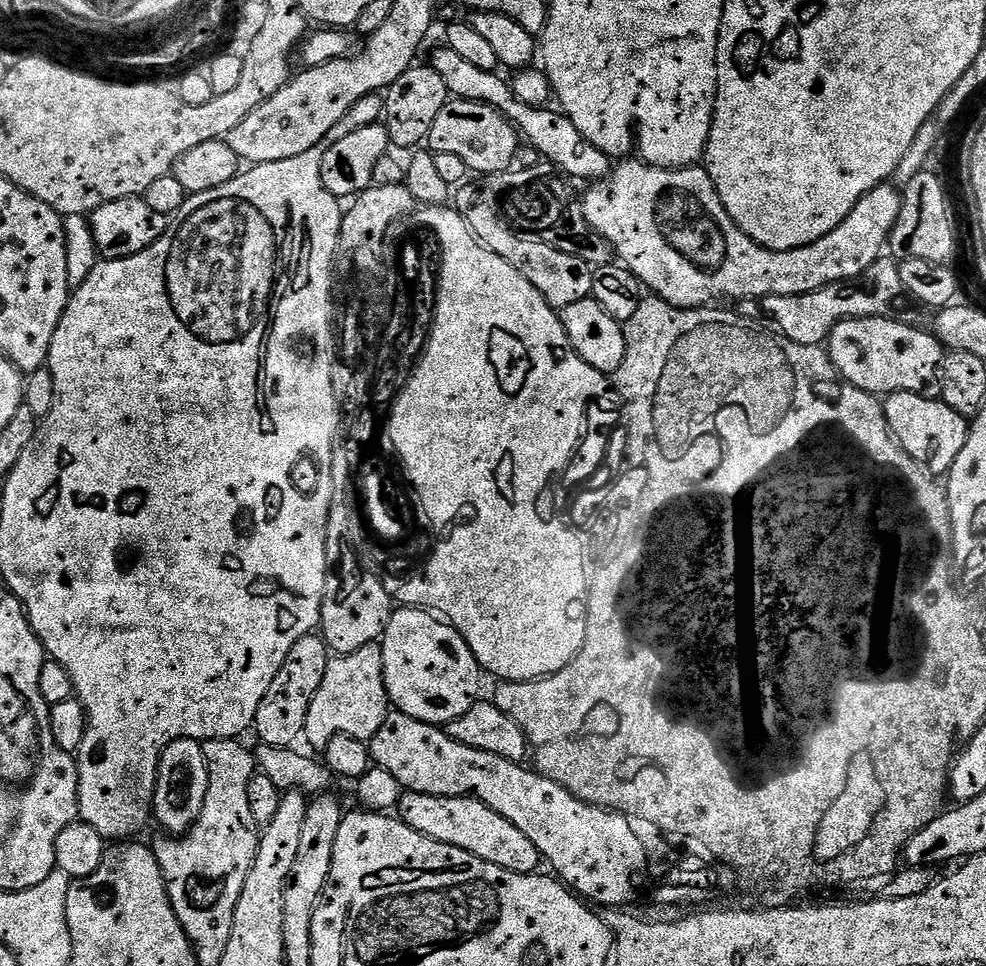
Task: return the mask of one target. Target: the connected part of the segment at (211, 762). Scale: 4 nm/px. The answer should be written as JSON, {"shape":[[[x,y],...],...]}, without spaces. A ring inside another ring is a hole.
{"shape":[[[236,738],[203,741],[208,786],[202,812],[187,832],[179,836],[162,834],[150,846],[163,872],[171,908],[188,937],[196,936],[196,928],[192,928],[192,916],[196,912],[192,908],[204,904],[200,900],[204,892],[212,892],[220,904],[228,896],[232,909],[237,909],[242,887],[257,857],[261,829],[250,811],[248,792],[250,778],[256,775],[258,765],[253,749],[240,743],[244,742]]]}

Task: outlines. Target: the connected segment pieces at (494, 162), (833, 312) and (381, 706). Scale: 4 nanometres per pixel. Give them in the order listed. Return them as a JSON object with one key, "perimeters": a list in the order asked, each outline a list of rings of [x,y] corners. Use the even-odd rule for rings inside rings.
{"perimeters":[[[[452,98],[446,106],[442,106],[442,114],[434,118],[426,144],[433,153],[458,154],[473,173],[491,174],[509,171],[517,163],[522,136],[516,125],[498,109],[478,101]]],[[[881,258],[875,260],[865,272],[858,274],[849,280],[834,282],[817,292],[810,294],[786,294],[785,296],[766,296],[757,303],[755,300],[739,301],[738,308],[745,321],[752,322],[756,315],[761,312],[772,325],[778,329],[779,335],[790,338],[802,346],[820,346],[827,341],[828,335],[838,326],[838,322],[843,320],[853,320],[854,318],[874,318],[875,316],[888,316],[891,313],[892,303],[902,296],[902,278],[900,277],[900,265],[895,259]]],[[[379,643],[362,646],[362,650],[354,650],[345,656],[333,655],[326,666],[326,678],[322,678],[322,686],[318,686],[318,694],[310,702],[310,710],[306,714],[306,726],[303,739],[316,750],[323,750],[338,734],[346,734],[350,738],[358,738],[365,742],[371,741],[374,734],[386,722],[390,711],[390,701],[386,682],[384,681],[384,663],[382,662],[382,650]]]]}

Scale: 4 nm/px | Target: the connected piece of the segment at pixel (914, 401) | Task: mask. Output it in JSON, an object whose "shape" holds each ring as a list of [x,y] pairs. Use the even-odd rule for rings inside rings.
{"shape":[[[889,392],[883,405],[888,428],[900,443],[900,447],[923,464],[929,472],[947,473],[954,458],[962,454],[962,446],[966,446],[969,421],[944,403],[943,399],[922,396],[918,392]]]}

